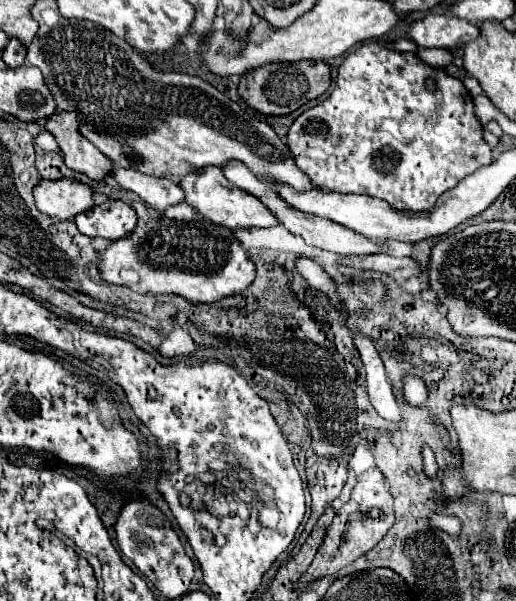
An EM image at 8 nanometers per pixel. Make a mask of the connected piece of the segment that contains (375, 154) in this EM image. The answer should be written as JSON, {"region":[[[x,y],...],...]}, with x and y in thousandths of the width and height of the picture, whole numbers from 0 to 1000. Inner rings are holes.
{"region":[[[731,70],[703,73],[669,97],[657,110],[645,156],[568,203],[556,243],[572,260],[572,273],[618,313],[711,323],[754,336],[769,349],[797,353],[835,349],[859,319],[882,313],[924,280],[952,273],[952,246],[936,233],[936,210],[917,186],[917,163],[897,136],[851,113],[828,110],[800,87],[754,83]],[[828,130],[847,136],[847,153],[824,146]]]}

